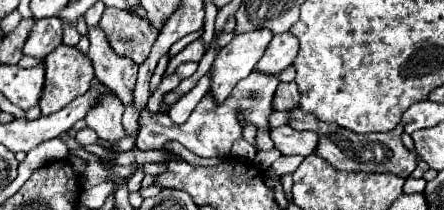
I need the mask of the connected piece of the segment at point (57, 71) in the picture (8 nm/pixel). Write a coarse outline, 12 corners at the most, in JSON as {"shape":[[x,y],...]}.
{"shape":[[64,43],[46,57],[42,115],[84,95],[88,55]]}

